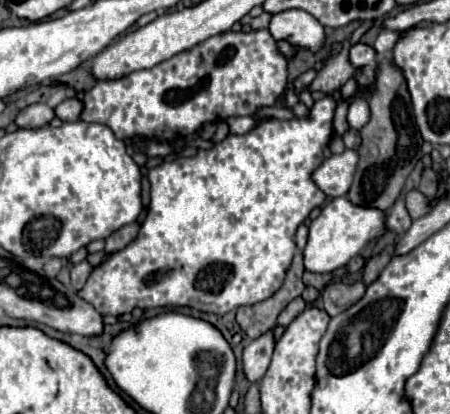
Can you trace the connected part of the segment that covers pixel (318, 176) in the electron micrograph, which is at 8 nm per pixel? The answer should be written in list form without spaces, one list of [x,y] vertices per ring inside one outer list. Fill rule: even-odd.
[[[344,150],[342,154],[326,158],[320,164],[320,168],[312,174],[312,178],[326,196],[338,198],[350,190],[356,164],[358,164],[358,152]]]

